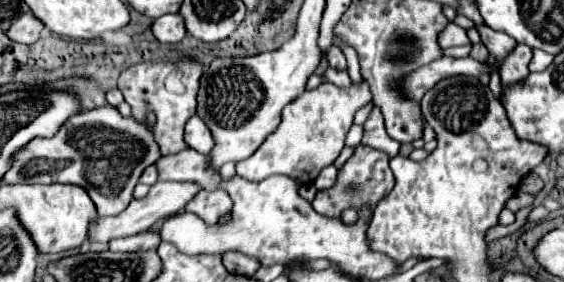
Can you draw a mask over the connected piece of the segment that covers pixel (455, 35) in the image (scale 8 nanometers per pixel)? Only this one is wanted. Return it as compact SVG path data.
M449 22L449 25L441 33L439 43L441 43L443 49L447 49L447 47L466 45L470 43L470 40L466 29L458 26L454 22Z

